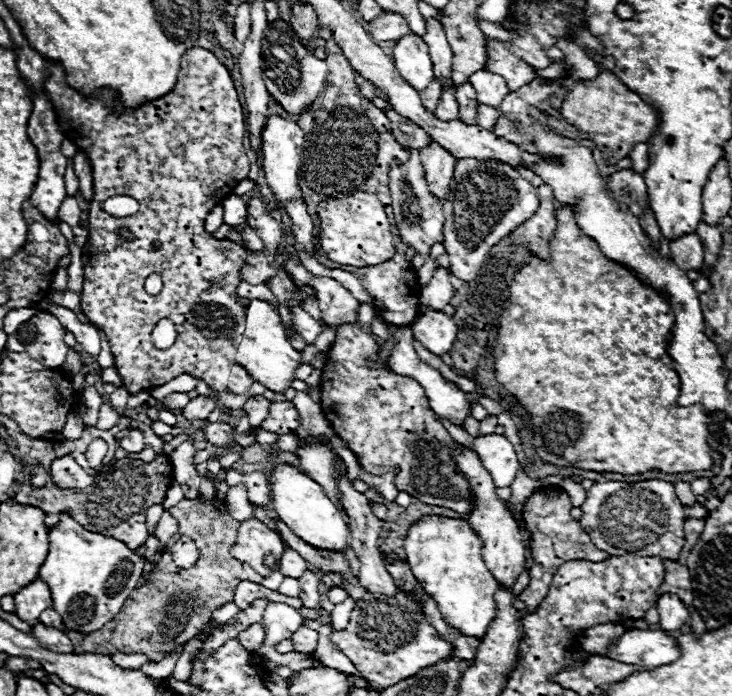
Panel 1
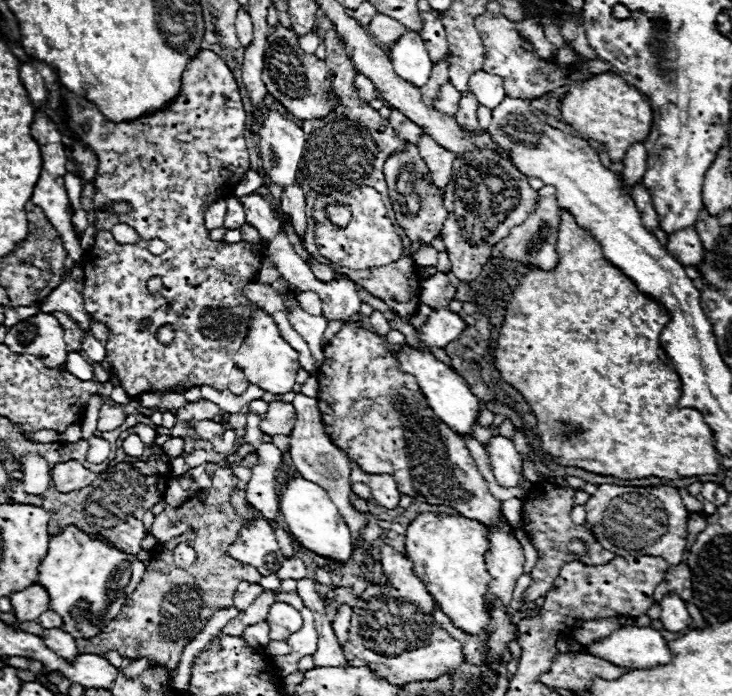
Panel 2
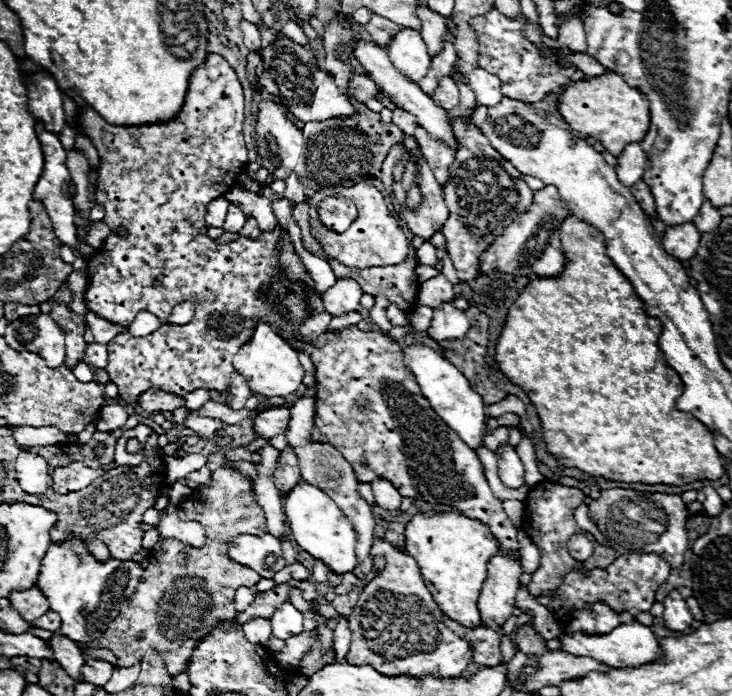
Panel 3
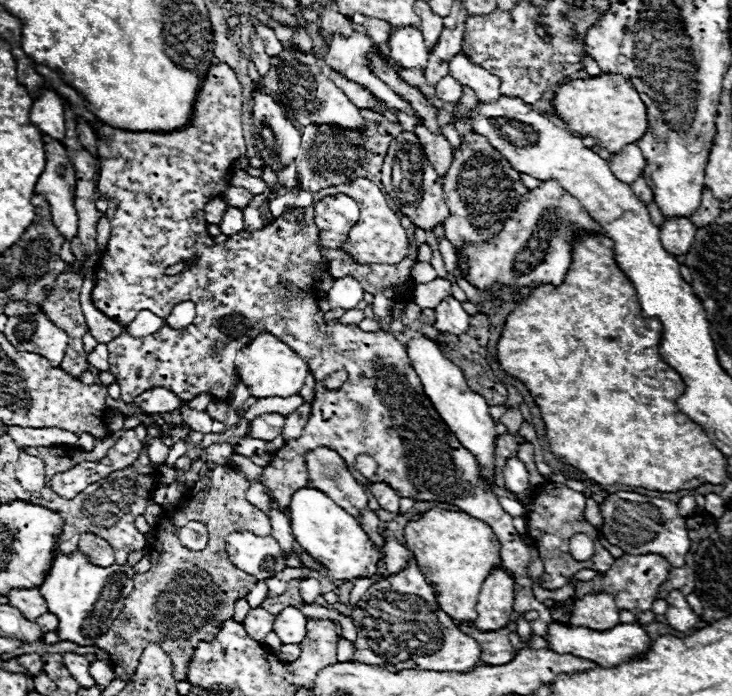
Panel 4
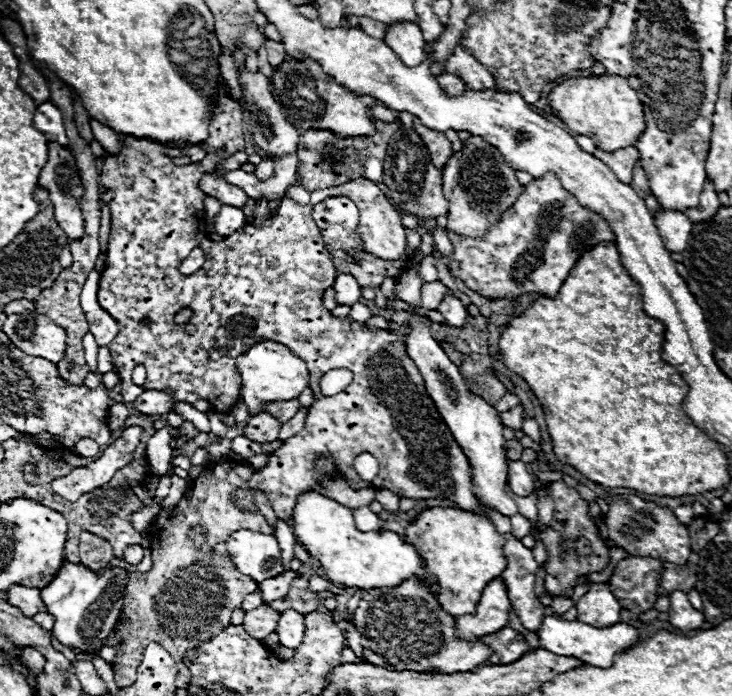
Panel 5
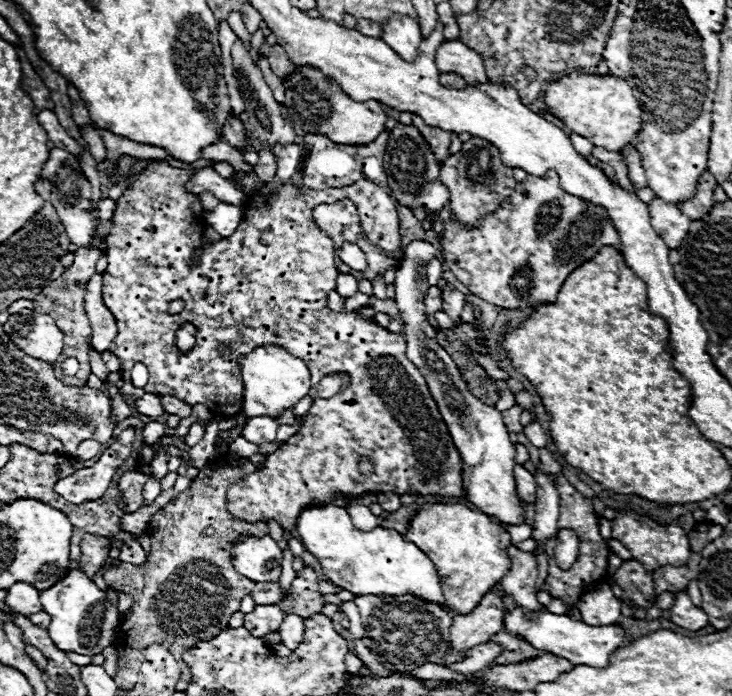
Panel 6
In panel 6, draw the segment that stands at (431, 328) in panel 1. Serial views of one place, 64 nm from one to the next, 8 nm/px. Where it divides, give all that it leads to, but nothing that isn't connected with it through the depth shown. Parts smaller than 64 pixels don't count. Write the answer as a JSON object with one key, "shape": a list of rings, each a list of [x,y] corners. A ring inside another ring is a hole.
{"shape":[[[446,284],[442,288],[442,298],[444,298],[442,312],[446,312],[454,322],[460,322],[460,314],[466,304],[466,296],[460,290],[456,290],[452,284]]]}

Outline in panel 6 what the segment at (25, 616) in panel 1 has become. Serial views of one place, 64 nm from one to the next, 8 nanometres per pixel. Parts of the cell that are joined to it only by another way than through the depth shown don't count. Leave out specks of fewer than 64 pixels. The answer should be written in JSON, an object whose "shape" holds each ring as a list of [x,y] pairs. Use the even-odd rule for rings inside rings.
{"shape":[[[16,582],[8,588],[8,596],[4,602],[12,610],[28,616],[28,614],[42,612],[42,604],[40,604],[38,596],[40,596],[40,592],[34,586],[28,586],[24,582]]]}

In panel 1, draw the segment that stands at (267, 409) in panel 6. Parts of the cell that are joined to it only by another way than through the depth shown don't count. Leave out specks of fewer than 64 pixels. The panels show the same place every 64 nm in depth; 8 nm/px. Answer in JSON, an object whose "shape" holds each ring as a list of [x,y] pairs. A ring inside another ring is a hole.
{"shape":[[[252,300],[246,306],[246,330],[238,346],[236,362],[244,366],[256,382],[266,384],[268,390],[274,390],[280,394],[294,380],[294,370],[300,366],[300,352],[292,348],[290,340],[286,338],[286,328],[282,326],[282,318],[270,302]]]}

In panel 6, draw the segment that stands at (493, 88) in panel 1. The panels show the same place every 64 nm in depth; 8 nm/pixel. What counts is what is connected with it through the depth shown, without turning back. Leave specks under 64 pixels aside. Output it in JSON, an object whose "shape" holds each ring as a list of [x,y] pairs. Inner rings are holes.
{"shape":[[[460,40],[444,42],[438,48],[436,66],[440,72],[456,70],[456,74],[460,74],[466,80],[466,84],[472,84],[472,86],[476,82],[490,82],[480,56],[468,46],[464,46]]]}

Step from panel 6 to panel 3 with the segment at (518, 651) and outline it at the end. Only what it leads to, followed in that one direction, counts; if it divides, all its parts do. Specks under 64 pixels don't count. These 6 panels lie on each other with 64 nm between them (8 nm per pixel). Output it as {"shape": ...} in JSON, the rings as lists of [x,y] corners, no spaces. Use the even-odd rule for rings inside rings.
{"shape":[[[442,616],[444,624],[458,634],[460,638],[464,638],[466,642],[470,642],[474,654],[472,654],[472,662],[480,664],[480,666],[496,666],[500,664],[502,656],[500,656],[500,642],[502,633],[490,628],[476,628],[476,630],[468,630],[468,628],[460,628],[456,626],[454,620],[450,620],[448,616]]]}

